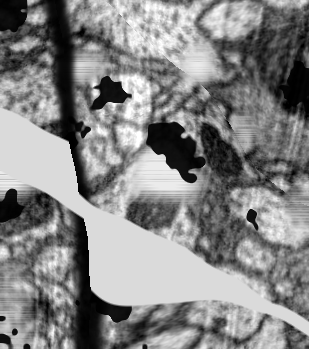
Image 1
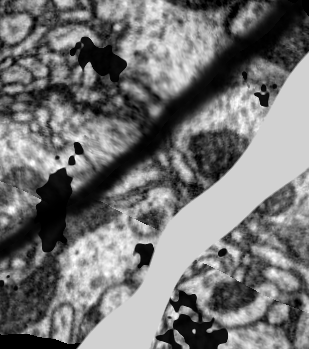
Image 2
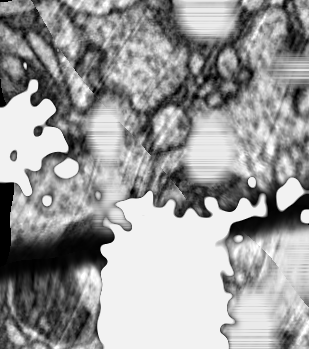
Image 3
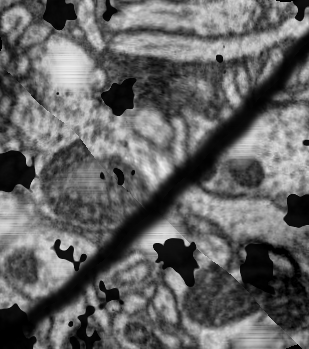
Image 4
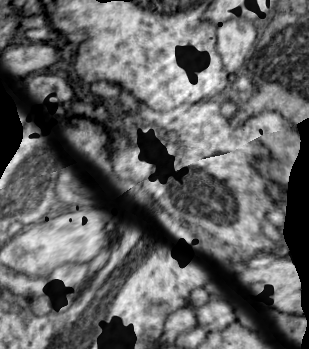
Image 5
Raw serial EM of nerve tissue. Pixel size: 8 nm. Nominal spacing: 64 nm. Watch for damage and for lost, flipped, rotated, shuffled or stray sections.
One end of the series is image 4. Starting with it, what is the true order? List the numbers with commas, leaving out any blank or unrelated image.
4, 3, 2, 5, 1

